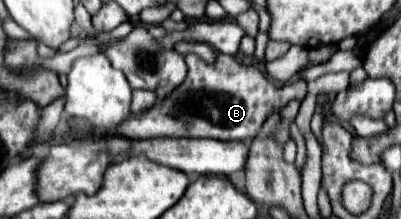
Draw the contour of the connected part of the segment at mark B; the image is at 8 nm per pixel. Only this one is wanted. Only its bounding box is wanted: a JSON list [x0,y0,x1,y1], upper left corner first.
[115,54,307,142]

